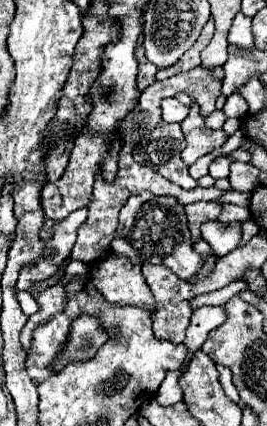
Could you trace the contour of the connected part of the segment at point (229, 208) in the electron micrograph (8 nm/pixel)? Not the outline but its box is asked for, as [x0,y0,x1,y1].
[217,205,251,223]

